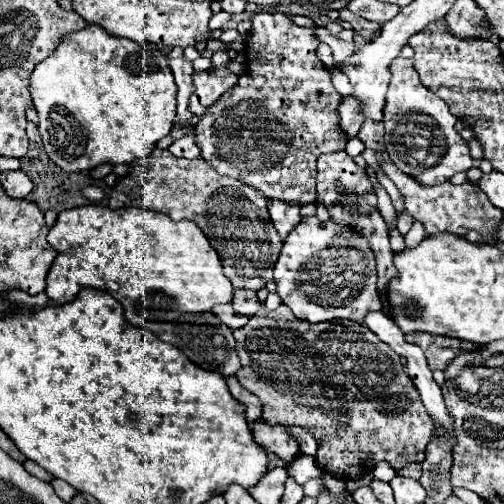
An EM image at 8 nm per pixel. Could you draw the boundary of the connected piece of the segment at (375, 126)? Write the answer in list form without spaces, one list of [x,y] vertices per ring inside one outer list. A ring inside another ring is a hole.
[[[365,119],[357,137],[365,143],[365,147],[369,147],[373,151],[383,151],[383,123]]]

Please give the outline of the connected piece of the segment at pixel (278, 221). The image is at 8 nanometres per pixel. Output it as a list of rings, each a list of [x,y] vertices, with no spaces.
[[[271,199],[269,201],[269,215],[271,215],[271,221],[275,225],[275,229],[279,231],[281,239],[285,239],[285,235],[289,231],[293,231],[293,227],[301,221],[301,215],[299,215],[299,207],[297,205],[289,205],[285,201],[279,201],[279,199]]]

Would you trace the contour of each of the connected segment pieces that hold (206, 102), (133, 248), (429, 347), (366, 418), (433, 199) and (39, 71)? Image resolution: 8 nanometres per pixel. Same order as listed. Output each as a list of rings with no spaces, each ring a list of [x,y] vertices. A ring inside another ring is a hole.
[[[217,67],[213,71],[195,71],[193,73],[195,91],[191,93],[191,101],[189,101],[189,111],[193,113],[193,117],[187,121],[189,127],[187,125],[183,129],[173,127],[171,137],[179,139],[183,135],[191,135],[193,127],[205,115],[205,109],[211,107],[221,97],[221,91],[229,91],[233,87],[233,83],[237,83],[237,79],[239,79],[239,75],[227,67]]]
[[[83,205],[83,207],[75,207],[75,209],[67,209],[67,211],[61,211],[55,225],[49,229],[49,235],[47,235],[47,241],[53,245],[53,249],[57,249],[57,257],[51,265],[51,271],[47,273],[47,287],[45,287],[45,293],[49,295],[51,301],[55,303],[69,303],[73,301],[81,289],[99,289],[99,291],[107,291],[111,293],[117,301],[123,301],[123,309],[125,309],[125,319],[137,327],[143,327],[147,323],[153,323],[153,321],[173,321],[175,317],[179,317],[181,313],[203,313],[203,311],[211,311],[213,305],[217,303],[231,303],[233,299],[233,285],[231,281],[223,275],[223,267],[221,267],[221,261],[219,261],[219,255],[213,251],[211,243],[205,239],[205,235],[201,235],[201,229],[197,225],[193,225],[191,221],[173,221],[169,219],[165,213],[157,213],[157,211],[145,211],[141,207],[131,207],[131,209],[109,209],[105,205]]]
[[[409,333],[409,335],[405,335],[405,341],[411,341],[423,349],[431,371],[445,369],[459,353],[483,349],[481,345],[475,345],[469,341],[441,337],[441,335],[429,335],[429,333]]]
[[[251,317],[249,323],[241,329],[235,329],[235,341],[237,341],[237,353],[241,357],[241,369],[237,371],[237,379],[239,383],[249,389],[253,395],[257,395],[263,401],[263,417],[269,423],[281,423],[281,425],[301,425],[307,431],[311,431],[311,435],[321,443],[319,451],[317,451],[317,465],[325,471],[325,473],[333,473],[341,479],[357,479],[363,477],[367,473],[373,471],[373,467],[379,461],[387,461],[393,465],[395,471],[399,471],[401,467],[405,467],[407,463],[423,463],[423,455],[425,455],[425,447],[429,443],[429,435],[433,435],[433,421],[429,417],[429,413],[425,411],[419,393],[413,385],[413,381],[405,375],[403,365],[399,361],[399,355],[385,345],[383,341],[367,341],[367,335],[375,335],[371,333],[365,325],[353,323],[353,321],[325,321],[325,323],[305,323],[305,321],[297,321],[295,317],[291,317],[293,323],[289,323],[285,327],[285,319],[269,319],[269,317]]]
[[[383,161],[381,163],[383,171],[387,177],[397,185],[405,199],[405,211],[425,227],[425,237],[433,237],[437,233],[453,233],[457,237],[465,237],[469,229],[479,231],[485,239],[491,237],[491,231],[503,221],[503,211],[497,211],[487,199],[487,195],[477,187],[477,183],[463,183],[463,185],[451,185],[441,183],[437,187],[421,187],[413,183],[413,179],[407,179],[403,171],[399,171],[393,161]]]
[[[87,25],[85,29],[67,35],[57,51],[41,61],[29,79],[29,93],[33,107],[39,115],[37,127],[41,129],[43,147],[49,159],[63,171],[79,173],[91,171],[103,163],[133,163],[153,153],[159,139],[169,135],[175,121],[177,85],[169,71],[167,57],[149,45],[133,43],[131,39],[111,37],[101,27]]]

